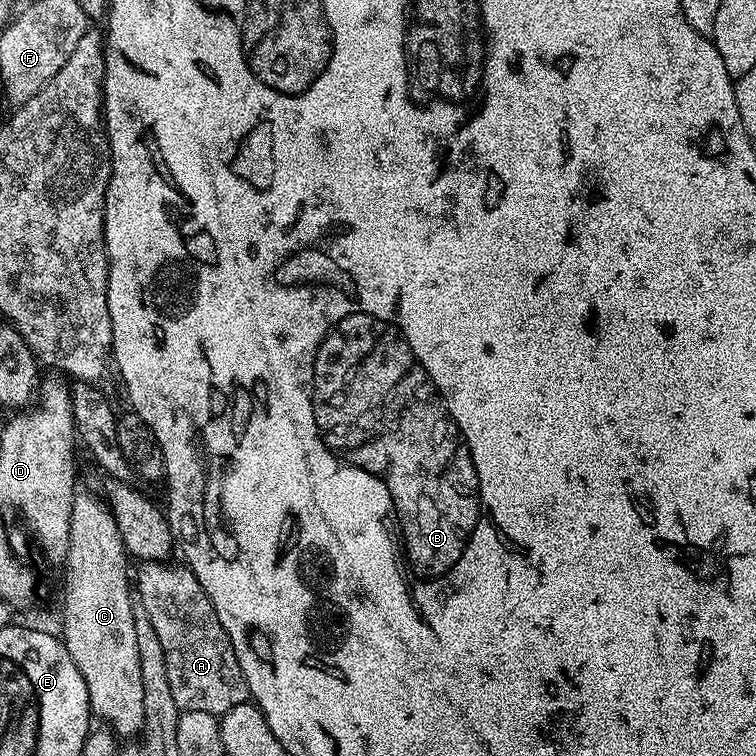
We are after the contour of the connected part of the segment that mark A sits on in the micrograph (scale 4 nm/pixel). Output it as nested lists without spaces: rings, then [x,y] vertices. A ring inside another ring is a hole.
[[[150,560],[141,563],[139,565],[140,569],[137,572],[135,569],[134,572],[134,592],[142,602],[142,606],[146,606],[146,614],[150,614],[150,623],[154,626],[154,631],[158,633],[158,642],[162,642],[162,654],[166,654],[166,678],[170,681],[170,694],[174,694],[174,702],[178,705],[180,711],[206,710],[206,714],[214,714],[219,718],[225,712],[234,710],[234,706],[245,703],[249,699],[246,678],[242,674],[242,666],[238,666],[238,658],[234,654],[234,646],[230,642],[230,638],[226,634],[222,622],[218,620],[218,614],[214,612],[214,606],[210,602],[206,590],[202,590],[202,586],[198,586],[198,578],[194,578],[194,574],[188,567],[181,566],[179,563],[177,563],[178,565],[172,563],[161,562],[159,560]]]

